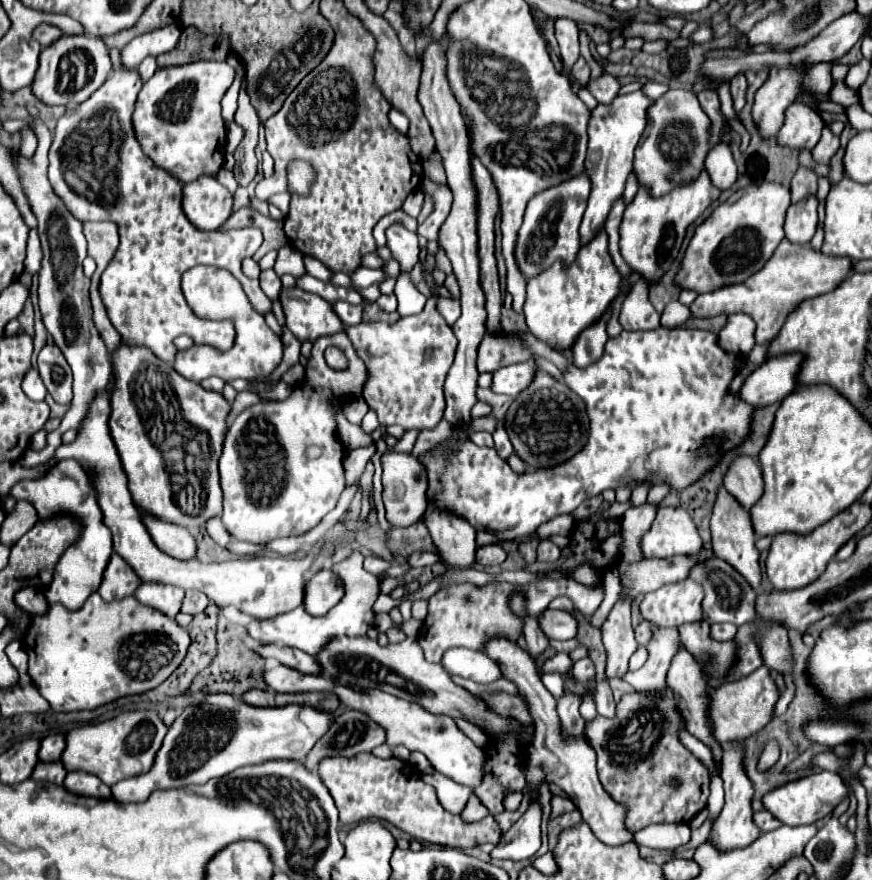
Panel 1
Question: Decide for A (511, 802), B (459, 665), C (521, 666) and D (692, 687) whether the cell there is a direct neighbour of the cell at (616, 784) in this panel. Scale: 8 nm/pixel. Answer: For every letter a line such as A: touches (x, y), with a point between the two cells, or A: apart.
A: apart
B: apart
C: touches (603, 786)
D: touches (675, 708)

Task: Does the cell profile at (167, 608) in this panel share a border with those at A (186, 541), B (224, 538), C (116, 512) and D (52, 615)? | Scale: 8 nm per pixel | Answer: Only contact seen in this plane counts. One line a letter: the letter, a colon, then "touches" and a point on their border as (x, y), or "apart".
A: apart
B: apart
C: touches (165, 583)
D: touches (152, 607)

